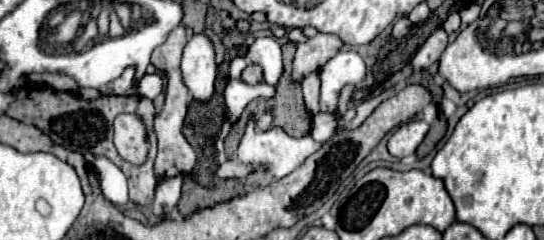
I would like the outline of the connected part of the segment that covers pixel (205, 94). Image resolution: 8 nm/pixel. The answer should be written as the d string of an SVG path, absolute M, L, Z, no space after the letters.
M197 34L187 42L181 58L181 74L183 74L183 84L187 86L195 102L203 104L213 98L217 64L215 64L213 46L207 36Z

